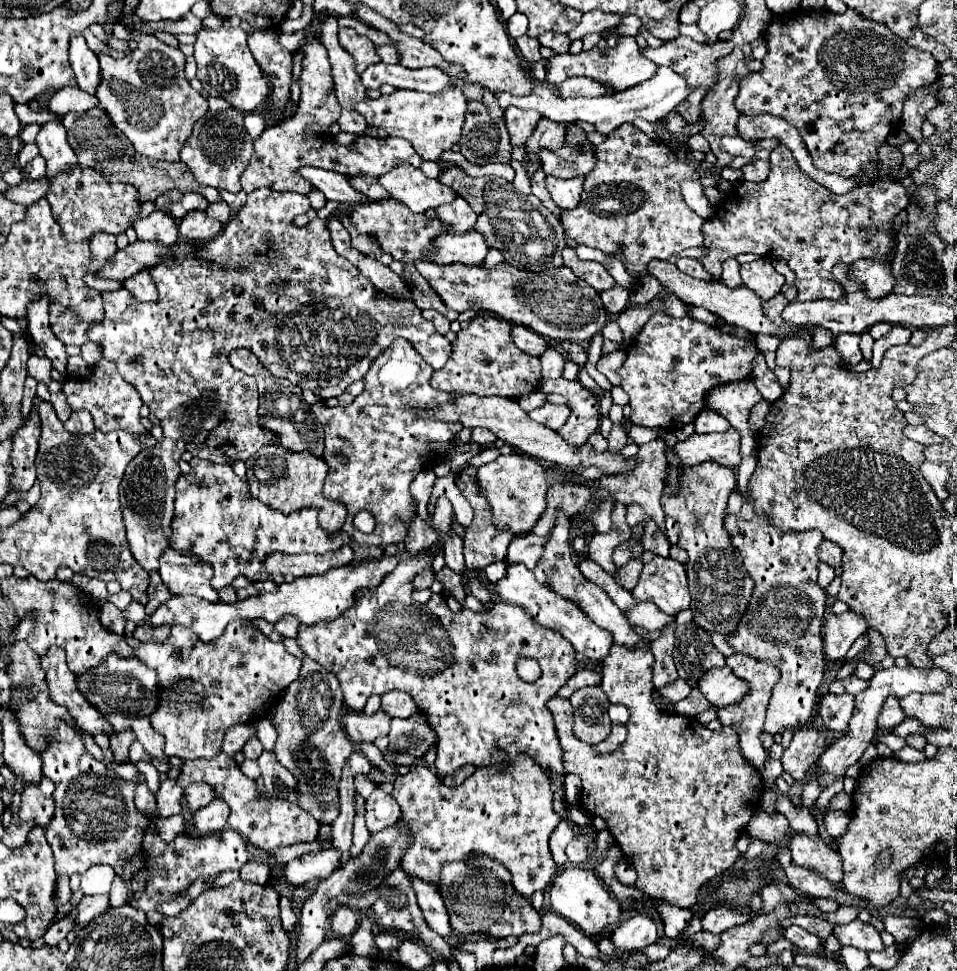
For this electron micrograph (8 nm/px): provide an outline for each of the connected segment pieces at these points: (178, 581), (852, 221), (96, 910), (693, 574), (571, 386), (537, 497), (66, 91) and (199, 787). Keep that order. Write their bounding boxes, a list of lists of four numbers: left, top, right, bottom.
[[158,549,220,603],[702,143,908,301],[76,895,108,927],[662,449,754,635],[540,379,600,447],[478,453,548,535],[48,87,98,115],[186,783,214,813]]

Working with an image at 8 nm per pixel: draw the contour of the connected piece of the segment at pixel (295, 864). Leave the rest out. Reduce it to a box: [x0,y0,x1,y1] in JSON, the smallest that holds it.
[284,847,342,885]

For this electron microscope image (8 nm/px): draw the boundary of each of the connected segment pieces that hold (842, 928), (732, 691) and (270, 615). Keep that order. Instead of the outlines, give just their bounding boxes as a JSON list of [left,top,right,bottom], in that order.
[[834,919,884,953],[698,667,750,707],[244,557,398,625]]

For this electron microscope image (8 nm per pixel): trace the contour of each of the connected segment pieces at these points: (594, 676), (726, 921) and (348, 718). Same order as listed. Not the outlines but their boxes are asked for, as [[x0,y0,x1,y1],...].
[[558,669,602,699],[702,907,754,935],[342,709,390,745]]

